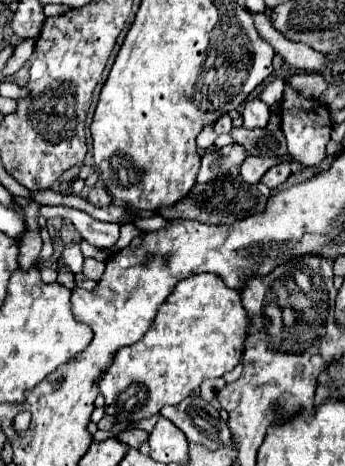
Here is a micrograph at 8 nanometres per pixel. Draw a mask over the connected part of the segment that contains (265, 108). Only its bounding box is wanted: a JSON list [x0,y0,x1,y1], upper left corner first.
[242,98,270,128]

